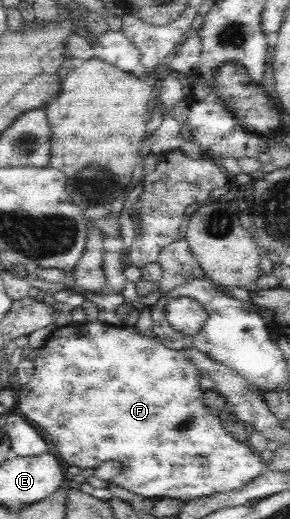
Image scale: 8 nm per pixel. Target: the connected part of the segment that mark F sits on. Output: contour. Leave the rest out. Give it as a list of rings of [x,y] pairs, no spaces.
[[[87,322],[84,325],[74,323],[71,326],[57,329],[49,337],[47,343],[35,352],[34,375],[19,390],[16,402],[23,416],[45,434],[53,452],[61,461],[67,463],[67,467],[80,467],[84,470],[84,473],[89,474],[98,468],[100,463],[115,461],[120,463],[122,469],[113,478],[112,484],[142,497],[182,499],[186,503],[196,499],[196,497],[234,491],[234,489],[244,487],[246,483],[250,483],[262,471],[266,471],[266,462],[261,459],[260,455],[251,447],[233,439],[222,426],[218,413],[214,413],[206,407],[203,400],[204,389],[198,385],[199,378],[196,368],[188,361],[188,358],[183,354],[183,350],[166,347],[153,333],[147,336],[136,334],[133,326],[119,328],[104,326],[98,322]]]

